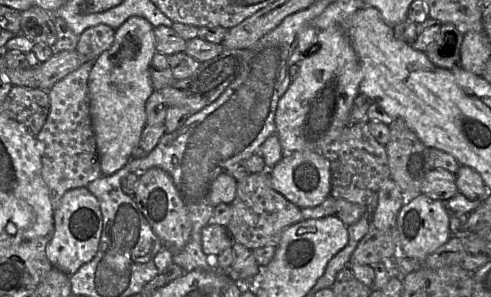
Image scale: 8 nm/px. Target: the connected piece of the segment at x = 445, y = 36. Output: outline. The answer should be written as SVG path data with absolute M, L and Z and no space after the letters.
M441 24L434 42L425 51L430 61L441 68L461 67L463 33L453 24Z

